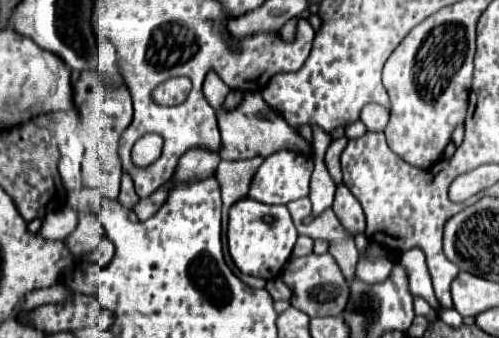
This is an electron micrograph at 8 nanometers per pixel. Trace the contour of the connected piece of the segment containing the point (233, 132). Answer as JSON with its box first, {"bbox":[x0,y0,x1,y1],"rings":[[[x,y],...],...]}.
{"bbox":[217,93,309,161],"rings":[[[245,93],[243,101],[233,109],[221,109],[217,113],[217,121],[219,121],[219,129],[221,129],[221,159],[227,161],[237,161],[237,159],[249,159],[249,157],[269,157],[271,153],[279,151],[279,149],[291,149],[297,153],[307,153],[309,145],[307,141],[295,133],[279,115],[275,115],[273,109],[267,107],[267,103],[263,103],[261,93]]]}

